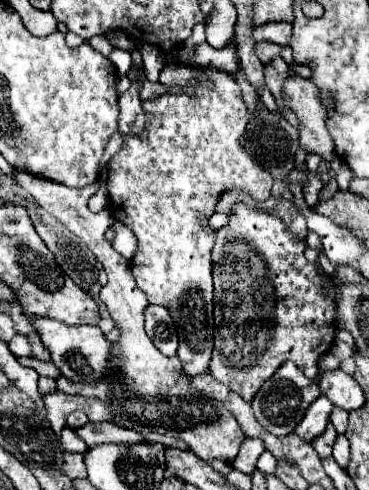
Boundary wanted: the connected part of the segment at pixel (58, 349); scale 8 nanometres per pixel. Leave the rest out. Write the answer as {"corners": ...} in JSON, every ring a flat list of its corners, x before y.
{"corners":[[36,318,34,326,40,332,40,338,50,350,52,362,58,366,62,376,66,376,72,382,94,382,104,374,112,344,106,340,98,326,66,326,50,318]]}

